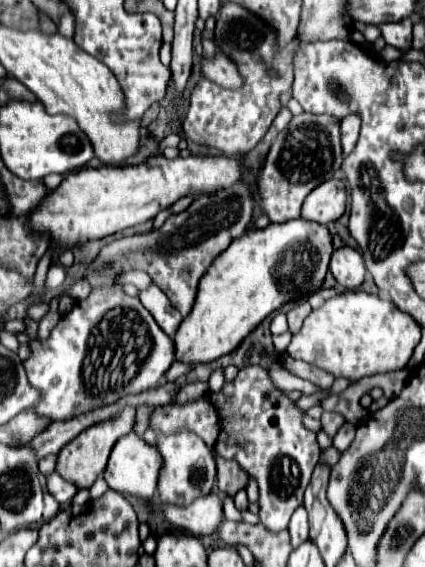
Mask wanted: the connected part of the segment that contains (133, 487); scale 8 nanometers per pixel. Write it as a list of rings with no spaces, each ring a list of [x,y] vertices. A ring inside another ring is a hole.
[[[128,433],[114,445],[108,469],[104,471],[104,479],[110,489],[122,493],[122,495],[138,495],[138,499],[152,499],[158,485],[158,471],[162,469],[162,457],[158,455],[158,449],[148,445],[142,437],[136,433]]]

